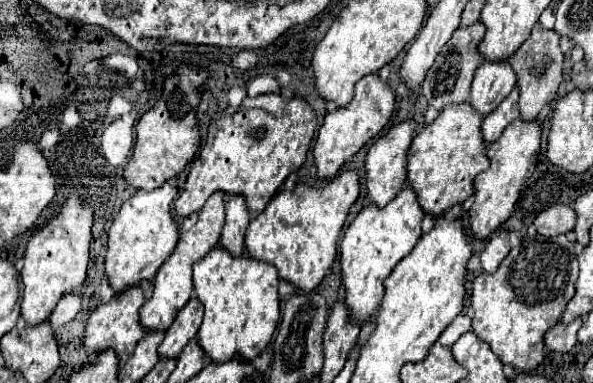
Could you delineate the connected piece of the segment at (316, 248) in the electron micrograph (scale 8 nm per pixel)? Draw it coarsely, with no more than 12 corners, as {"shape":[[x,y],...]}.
{"shape":[[346,168],[278,192],[246,252],[314,290],[360,194]]}

